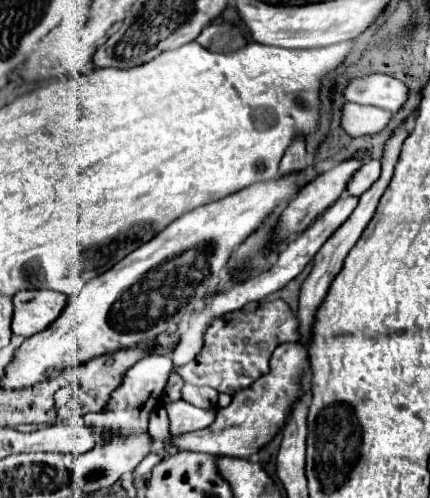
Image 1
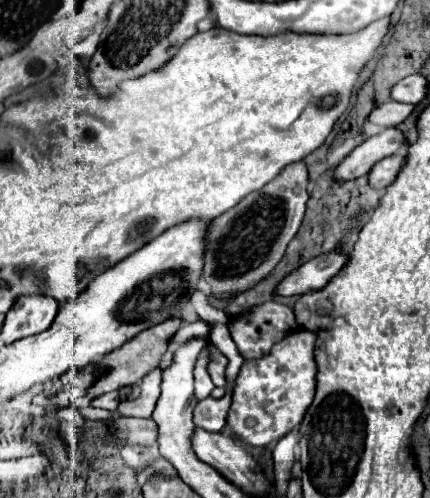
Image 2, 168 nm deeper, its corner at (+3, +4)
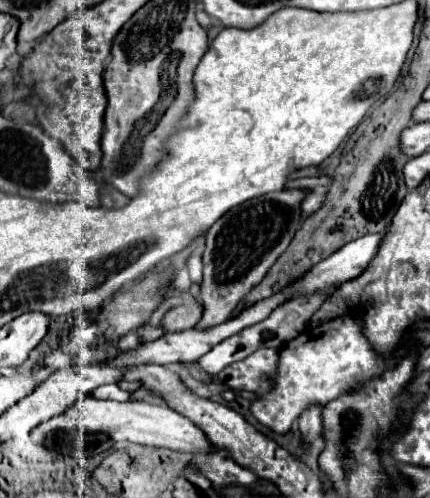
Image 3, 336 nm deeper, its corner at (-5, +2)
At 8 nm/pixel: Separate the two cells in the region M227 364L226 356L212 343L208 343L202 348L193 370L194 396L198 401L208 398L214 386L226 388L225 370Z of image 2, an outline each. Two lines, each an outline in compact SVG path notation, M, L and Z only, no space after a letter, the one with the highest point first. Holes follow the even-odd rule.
M208 343L209 345L209 355L210 361L208 366L208 372L210 378L212 379L212 383L214 386L219 386L220 388L226 388L227 382L225 377L226 365L228 364L228 360L222 352L220 352L217 348L215 348L212 343Z
M206 345L200 351L193 370L194 396L198 401L208 398L214 387L208 372L209 361L209 345Z

